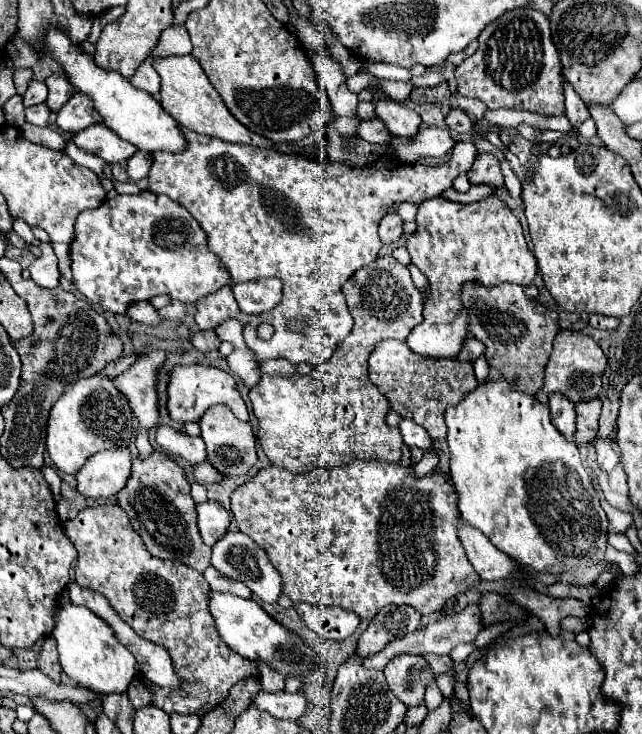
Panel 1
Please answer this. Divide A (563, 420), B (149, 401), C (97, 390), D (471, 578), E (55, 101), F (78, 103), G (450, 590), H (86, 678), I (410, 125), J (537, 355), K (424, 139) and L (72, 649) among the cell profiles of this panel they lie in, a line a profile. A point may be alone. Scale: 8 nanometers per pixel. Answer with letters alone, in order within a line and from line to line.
A
B
C
D G
E
F
H L
I
J
K

